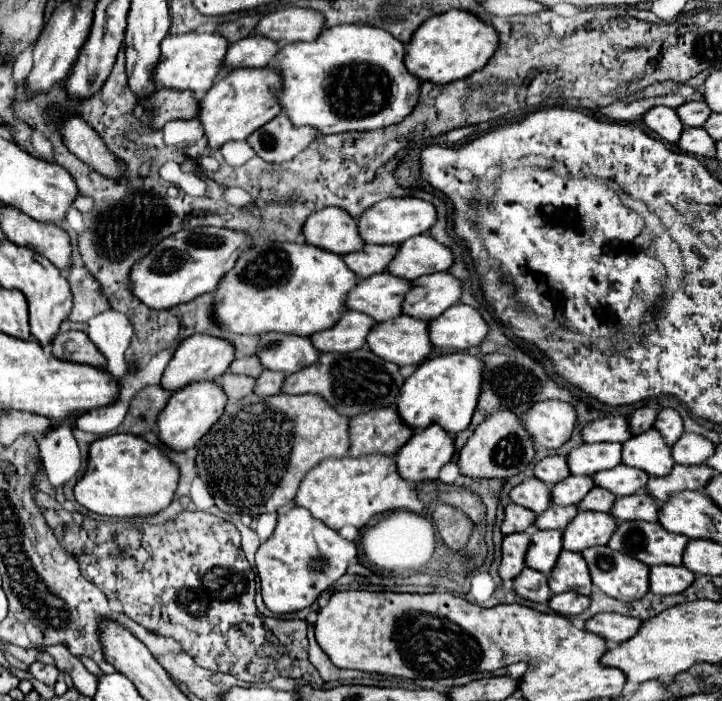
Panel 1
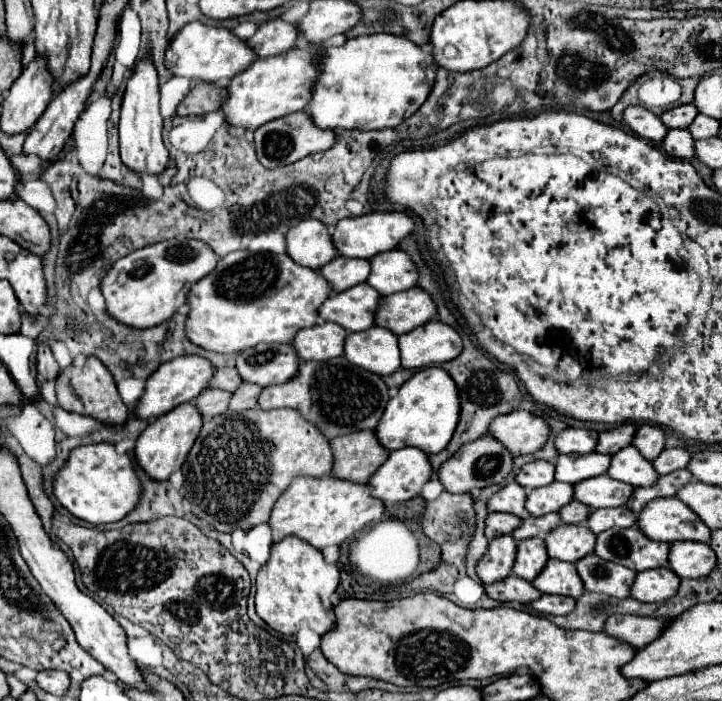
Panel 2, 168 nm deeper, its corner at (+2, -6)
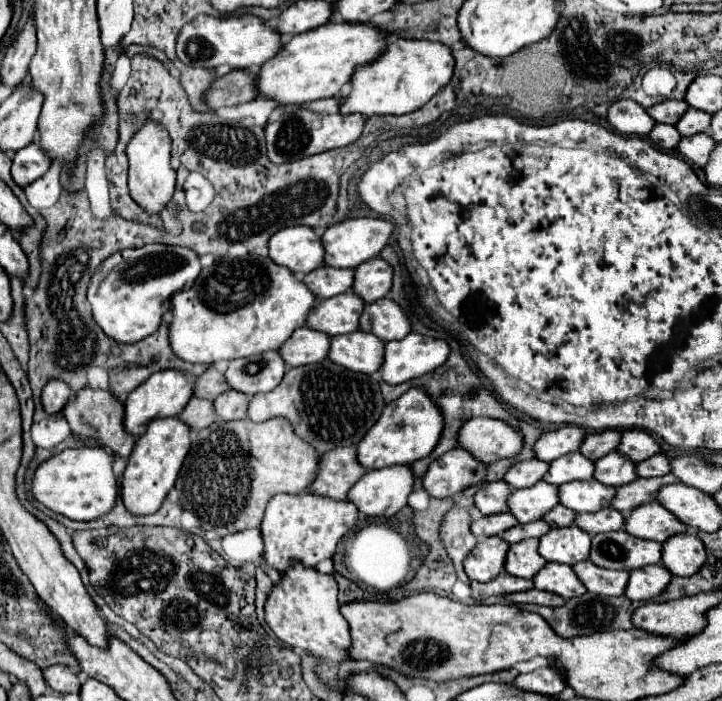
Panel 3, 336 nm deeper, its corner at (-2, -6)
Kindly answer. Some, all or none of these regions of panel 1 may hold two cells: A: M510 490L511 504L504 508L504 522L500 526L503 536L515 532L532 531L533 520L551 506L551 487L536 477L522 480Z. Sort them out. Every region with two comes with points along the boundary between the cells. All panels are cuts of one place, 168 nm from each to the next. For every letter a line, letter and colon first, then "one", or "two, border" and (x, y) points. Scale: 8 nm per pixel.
A: two, border (512, 503), (526, 507), (536, 515)

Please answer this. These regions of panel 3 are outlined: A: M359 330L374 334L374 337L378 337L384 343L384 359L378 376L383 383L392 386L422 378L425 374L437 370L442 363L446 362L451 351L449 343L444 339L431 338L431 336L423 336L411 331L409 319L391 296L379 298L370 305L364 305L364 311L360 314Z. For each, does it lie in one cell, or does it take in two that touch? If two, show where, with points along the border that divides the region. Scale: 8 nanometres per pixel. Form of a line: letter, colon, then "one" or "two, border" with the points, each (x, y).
A: two, border (411, 331), (399, 339), (389, 340), (384, 343)

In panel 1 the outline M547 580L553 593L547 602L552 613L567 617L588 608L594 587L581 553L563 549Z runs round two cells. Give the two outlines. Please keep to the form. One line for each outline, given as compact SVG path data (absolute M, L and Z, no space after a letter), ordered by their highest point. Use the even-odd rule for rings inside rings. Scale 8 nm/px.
M566 549L560 552L556 565L547 575L547 580L548 587L555 594L571 591L589 597L594 590L582 554Z
M564 592L551 595L547 602L552 613L561 616L578 615L589 606L589 597L577 592Z

